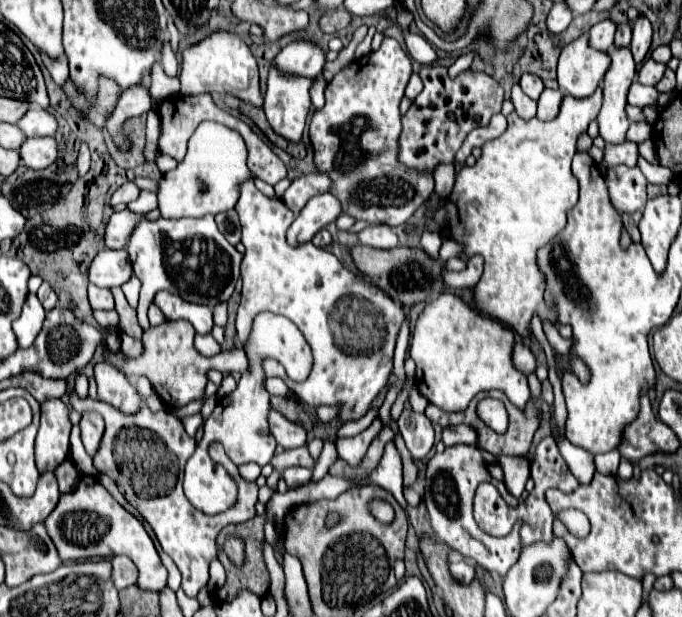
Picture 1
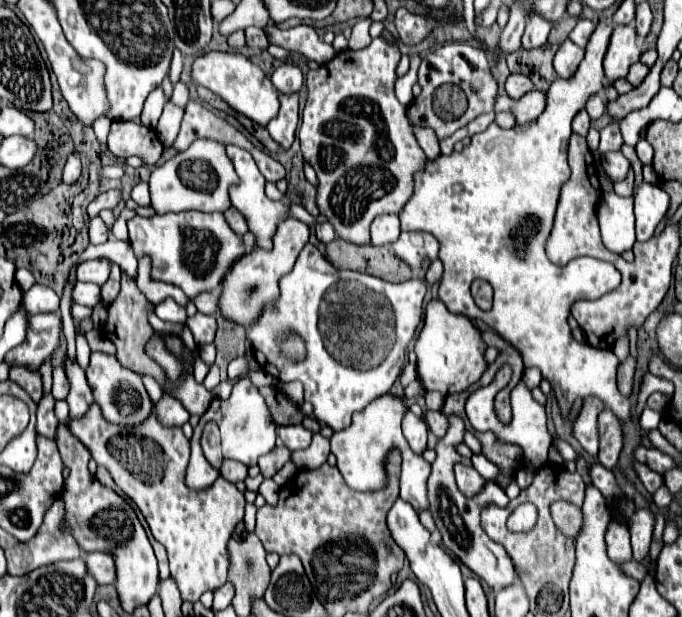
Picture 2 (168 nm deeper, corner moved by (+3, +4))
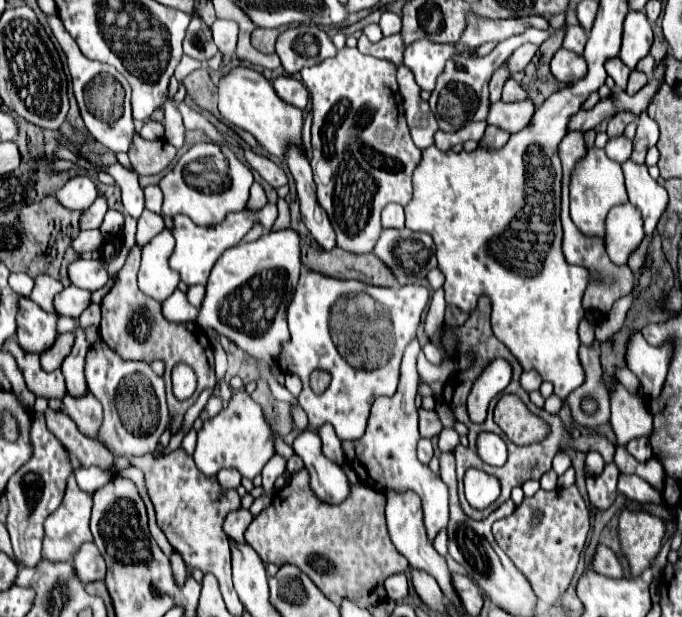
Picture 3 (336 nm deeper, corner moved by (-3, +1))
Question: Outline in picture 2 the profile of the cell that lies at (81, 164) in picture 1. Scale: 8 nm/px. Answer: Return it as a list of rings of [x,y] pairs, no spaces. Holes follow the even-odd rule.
[[[72,153],[72,155],[68,157],[68,161],[66,161],[62,181],[64,181],[64,183],[74,183],[78,177],[80,177],[80,157],[78,157],[78,153]]]

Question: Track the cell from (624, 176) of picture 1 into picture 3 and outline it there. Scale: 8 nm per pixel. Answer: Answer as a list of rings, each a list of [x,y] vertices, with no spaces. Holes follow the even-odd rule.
[[[620,134],[620,136],[614,136],[614,138],[610,138],[608,140],[608,144],[606,144],[606,154],[608,154],[608,158],[612,158],[612,160],[616,160],[616,162],[626,162],[628,158],[630,158],[630,152],[632,152],[632,140],[628,140],[624,134]]]

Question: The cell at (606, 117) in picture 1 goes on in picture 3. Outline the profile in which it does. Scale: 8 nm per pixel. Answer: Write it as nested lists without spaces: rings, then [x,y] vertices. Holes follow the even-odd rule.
[[[630,10],[624,20],[624,36],[622,36],[622,50],[620,58],[624,64],[628,64],[632,70],[642,60],[652,46],[652,28],[644,14],[644,10]]]

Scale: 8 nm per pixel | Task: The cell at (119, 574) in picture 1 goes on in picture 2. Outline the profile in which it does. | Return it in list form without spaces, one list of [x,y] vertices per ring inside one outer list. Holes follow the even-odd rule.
[[[88,553],[88,571],[100,585],[110,585],[116,581],[116,563],[110,553]]]

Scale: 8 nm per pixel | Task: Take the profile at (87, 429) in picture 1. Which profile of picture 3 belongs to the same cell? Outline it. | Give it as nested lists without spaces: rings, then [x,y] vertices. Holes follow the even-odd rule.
[[[76,326],[74,330],[74,346],[70,350],[70,354],[64,358],[60,370],[64,374],[66,380],[66,388],[70,394],[84,394],[86,390],[86,382],[84,382],[84,358],[86,352],[90,348],[90,344],[86,342],[84,330],[80,326]]]

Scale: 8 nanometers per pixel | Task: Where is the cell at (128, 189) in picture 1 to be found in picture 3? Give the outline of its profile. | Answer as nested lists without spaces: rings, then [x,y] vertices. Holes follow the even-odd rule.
[[[98,196],[96,202],[82,212],[80,216],[80,230],[90,230],[90,228],[100,228],[102,220],[104,220],[104,214],[108,212],[108,204],[106,204],[106,198]]]

